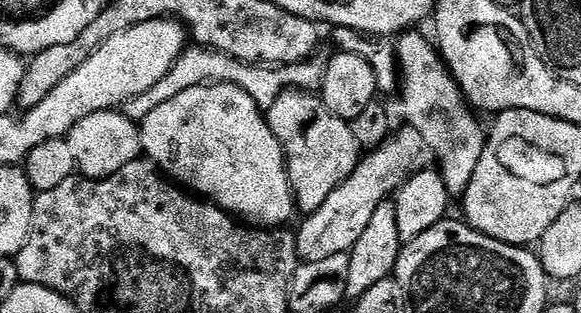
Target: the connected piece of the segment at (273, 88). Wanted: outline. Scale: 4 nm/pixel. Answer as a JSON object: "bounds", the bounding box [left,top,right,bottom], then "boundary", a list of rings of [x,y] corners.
{"bounds":[121,46,327,122],"boundary":[[[188,46],[183,49],[177,62],[169,70],[169,74],[165,74],[165,78],[161,78],[161,82],[157,82],[157,86],[153,86],[153,90],[145,90],[145,94],[137,94],[137,98],[133,98],[129,103],[123,105],[121,111],[131,120],[141,122],[146,116],[153,114],[153,110],[157,110],[157,106],[169,102],[169,98],[177,98],[177,94],[182,94],[184,90],[193,90],[193,86],[202,84],[241,86],[241,90],[245,90],[245,94],[249,94],[253,98],[253,102],[257,102],[259,108],[266,110],[273,106],[273,102],[282,92],[298,90],[312,94],[318,93],[323,87],[323,71],[327,68],[327,60],[319,59],[303,60],[299,64],[264,66],[246,64],[229,54],[221,54],[212,48]]]}

